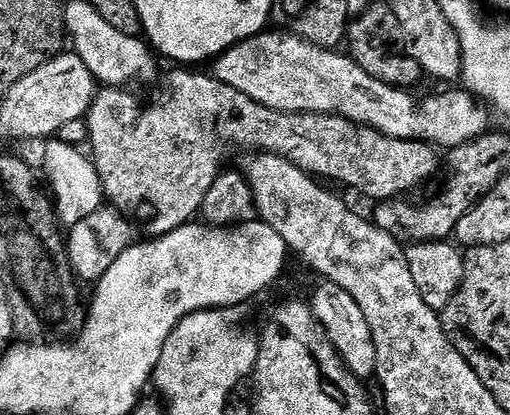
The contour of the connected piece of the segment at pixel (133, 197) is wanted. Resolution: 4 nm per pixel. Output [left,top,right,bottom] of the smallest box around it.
[89,68,431,238]

